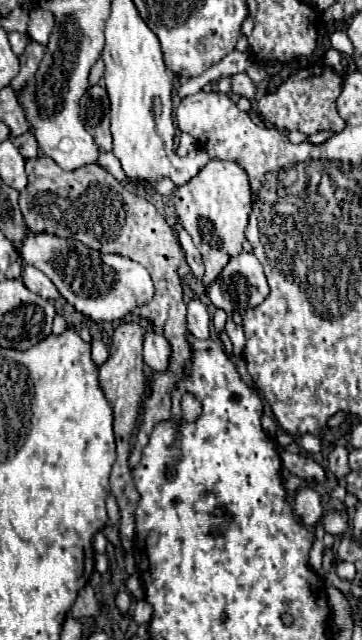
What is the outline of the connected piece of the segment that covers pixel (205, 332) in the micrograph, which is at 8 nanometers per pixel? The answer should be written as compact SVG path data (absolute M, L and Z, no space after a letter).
M191 298L187 302L187 328L195 338L209 336L209 314L199 298Z

